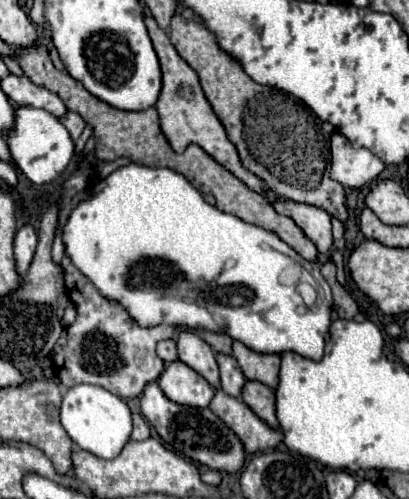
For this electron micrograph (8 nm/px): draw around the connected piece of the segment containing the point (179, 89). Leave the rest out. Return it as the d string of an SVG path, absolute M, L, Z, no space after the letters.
M146 16L146 26L154 44L154 50L158 54L160 66L162 66L162 92L160 98L156 102L156 110L160 114L160 126L164 136L168 138L168 142L172 144L172 148L176 152L182 152L188 144L198 144L200 148L204 148L218 164L222 164L226 170L230 170L236 178L240 178L246 186L250 186L252 190L256 190L258 194L266 194L266 184L252 172L248 172L242 164L240 164L240 156L236 152L236 146L228 140L228 134L222 126L222 122L218 120L218 116L214 114L210 102L206 100L200 82L198 82L198 74L188 66L186 60L180 58L180 54L176 52L176 48L172 46L168 34L164 30L158 28L156 20L152 16Z

